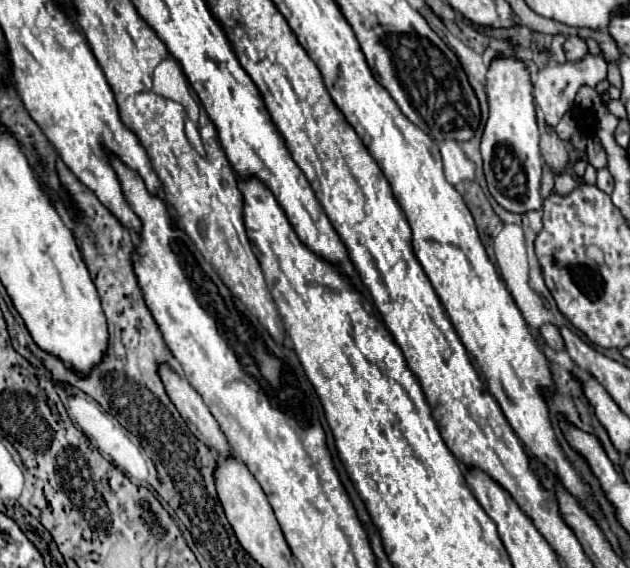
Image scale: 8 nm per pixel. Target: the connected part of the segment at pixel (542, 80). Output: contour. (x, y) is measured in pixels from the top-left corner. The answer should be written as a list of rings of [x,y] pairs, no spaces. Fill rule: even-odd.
[[[587,52],[581,60],[577,62],[565,62],[565,64],[547,64],[539,70],[537,78],[533,80],[533,96],[537,106],[543,110],[545,122],[549,126],[557,126],[559,120],[575,106],[575,96],[579,92],[579,88],[583,86],[591,86],[595,88],[597,82],[603,82],[607,78],[607,62],[603,58],[603,52],[599,54],[591,54]]]

